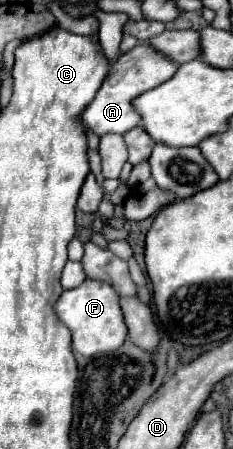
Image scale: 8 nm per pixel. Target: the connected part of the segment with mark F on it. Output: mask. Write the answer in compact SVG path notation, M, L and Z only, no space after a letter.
M86 279L78 287L62 291L58 301L54 303L54 313L70 329L72 349L86 357L94 357L100 353L112 353L120 349L122 343L126 341L128 333L126 333L126 323L122 321L120 295L102 281Z

